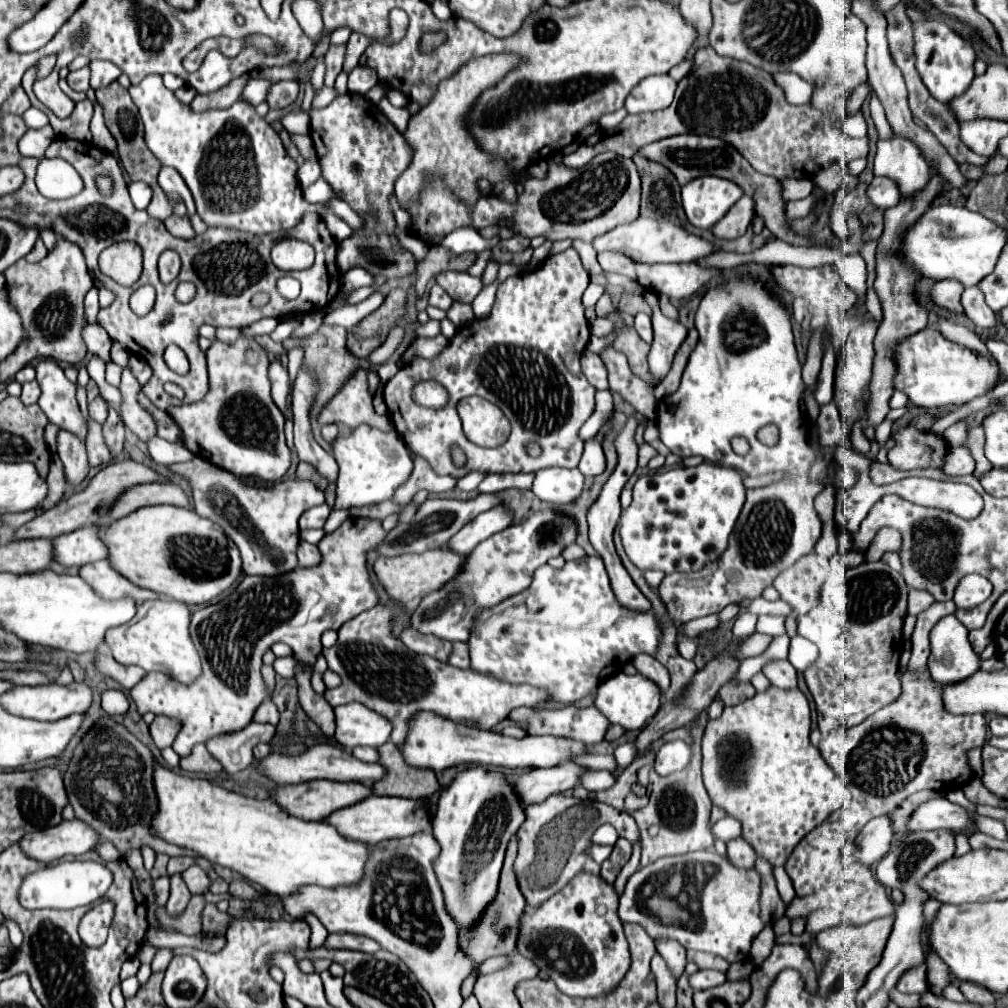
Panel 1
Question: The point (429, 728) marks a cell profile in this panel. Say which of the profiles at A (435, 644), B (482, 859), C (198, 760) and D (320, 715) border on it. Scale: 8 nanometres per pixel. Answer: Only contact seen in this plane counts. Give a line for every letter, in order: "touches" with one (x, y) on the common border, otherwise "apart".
A: apart
B: touches (486, 766)
C: apart
D: apart

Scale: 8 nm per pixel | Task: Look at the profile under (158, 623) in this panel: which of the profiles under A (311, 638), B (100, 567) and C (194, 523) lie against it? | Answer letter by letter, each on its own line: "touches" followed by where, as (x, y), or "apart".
A: touches (197, 654)
B: touches (149, 599)
C: touches (177, 600)

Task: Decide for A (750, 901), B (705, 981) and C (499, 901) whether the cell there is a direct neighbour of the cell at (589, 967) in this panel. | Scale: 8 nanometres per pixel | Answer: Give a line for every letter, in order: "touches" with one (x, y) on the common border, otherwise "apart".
A: touches (617, 911)
B: apart
C: touches (519, 929)

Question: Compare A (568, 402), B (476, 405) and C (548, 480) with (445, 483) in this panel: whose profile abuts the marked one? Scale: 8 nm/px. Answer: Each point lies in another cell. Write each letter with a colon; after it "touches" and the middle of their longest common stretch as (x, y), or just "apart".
A: touches (430, 465)
B: apart
C: apart

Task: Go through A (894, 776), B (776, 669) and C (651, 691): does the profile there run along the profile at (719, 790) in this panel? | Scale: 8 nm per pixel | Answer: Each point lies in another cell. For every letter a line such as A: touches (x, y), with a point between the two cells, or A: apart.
A: touches (809, 832)
B: touches (784, 689)
C: apart

